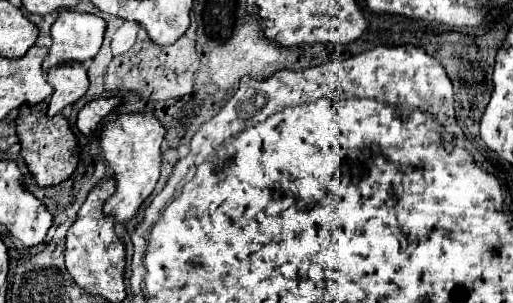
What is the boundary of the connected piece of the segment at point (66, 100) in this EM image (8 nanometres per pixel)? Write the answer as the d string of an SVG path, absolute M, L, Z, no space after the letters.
M71 62L63 66L53 66L47 72L47 80L53 86L53 96L49 102L49 116L55 116L61 108L75 104L89 88L87 70L81 62Z

